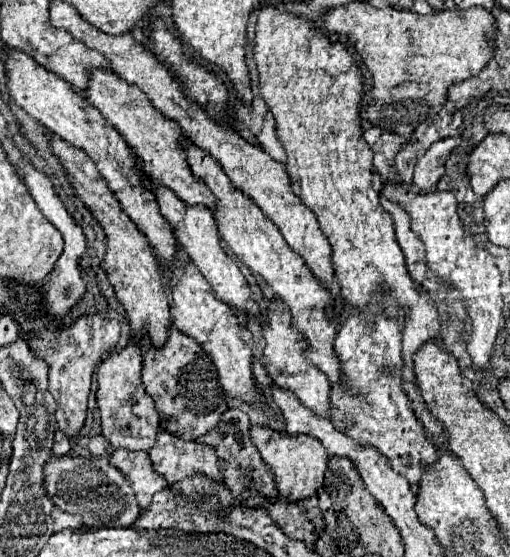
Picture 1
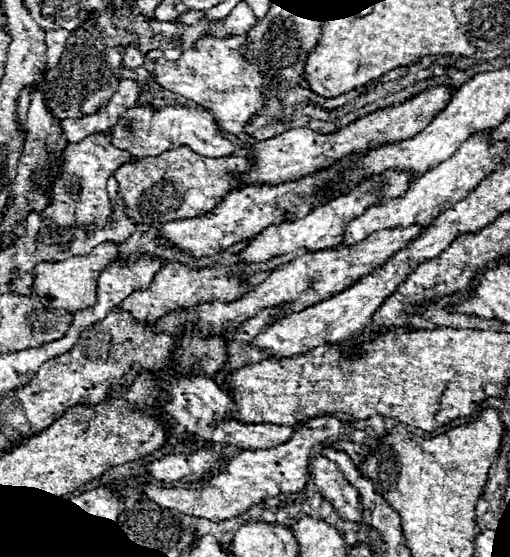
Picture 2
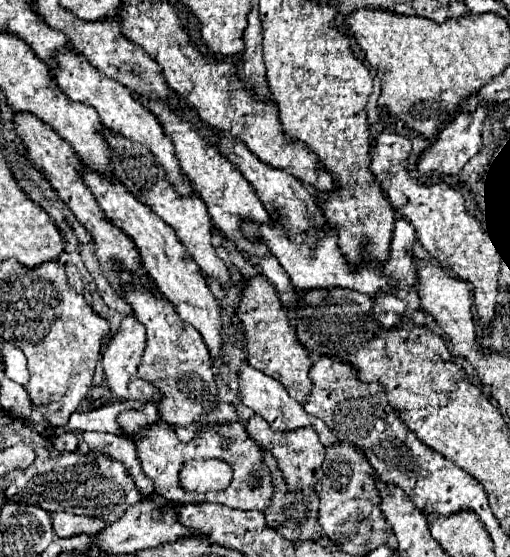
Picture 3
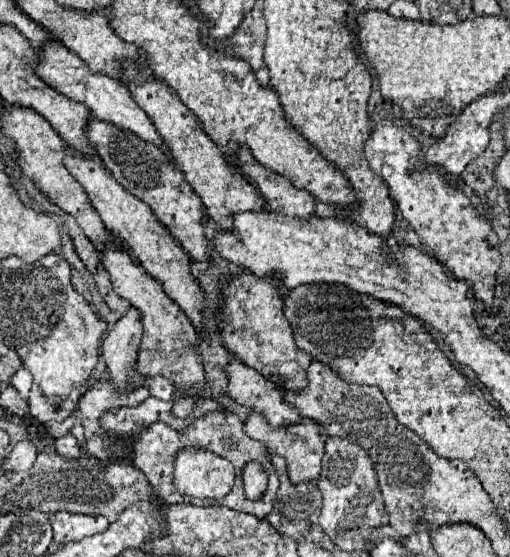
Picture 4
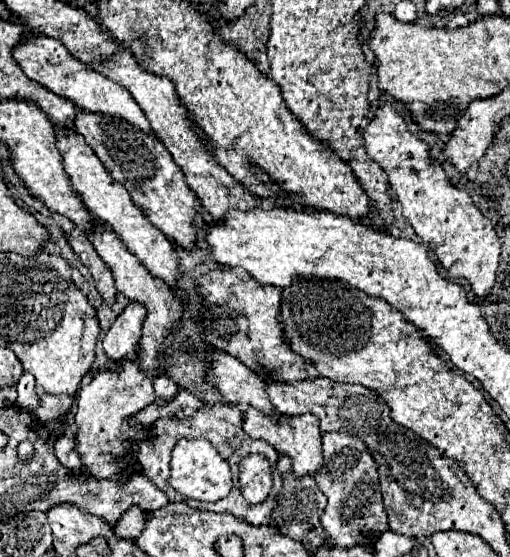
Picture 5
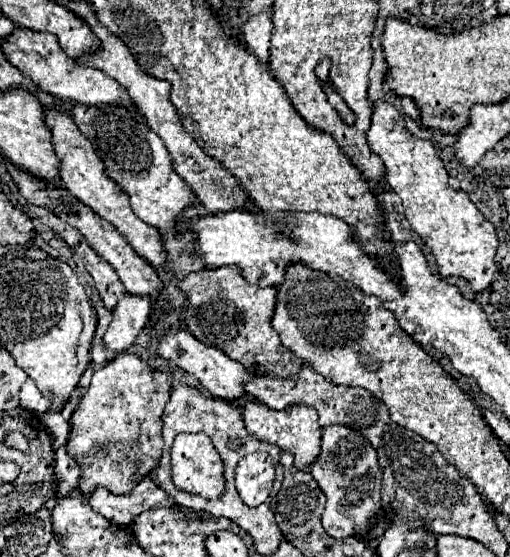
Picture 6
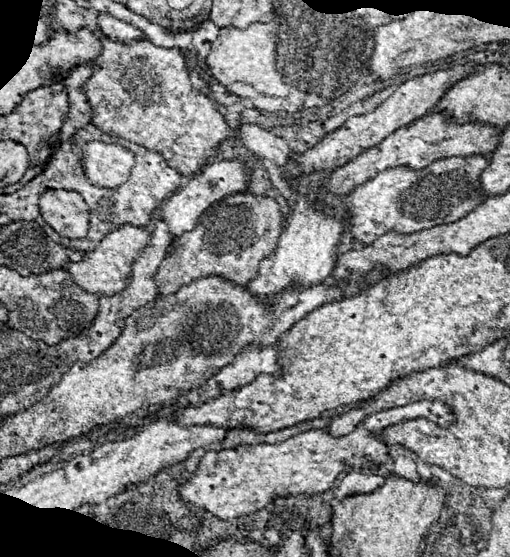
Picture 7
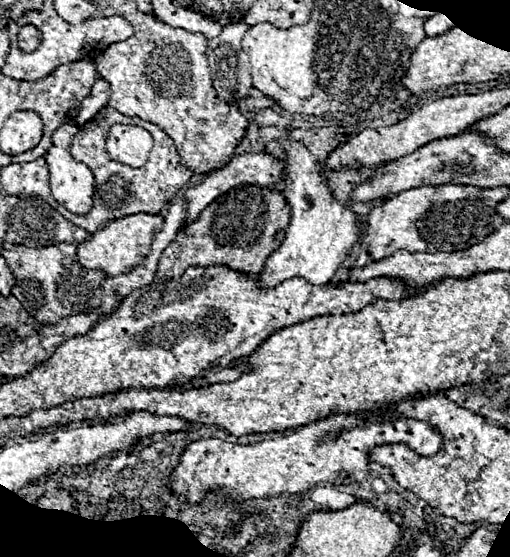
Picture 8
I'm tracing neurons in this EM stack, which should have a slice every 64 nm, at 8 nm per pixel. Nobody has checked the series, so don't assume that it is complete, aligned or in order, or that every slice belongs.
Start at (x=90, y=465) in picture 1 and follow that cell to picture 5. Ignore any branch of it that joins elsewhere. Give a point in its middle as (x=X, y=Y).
(x=45, y=483)

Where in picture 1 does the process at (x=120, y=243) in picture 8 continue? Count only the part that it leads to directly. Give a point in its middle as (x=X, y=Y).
(x=299, y=464)

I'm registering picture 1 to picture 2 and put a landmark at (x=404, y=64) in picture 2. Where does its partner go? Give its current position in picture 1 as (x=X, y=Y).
(x=15, y=175)

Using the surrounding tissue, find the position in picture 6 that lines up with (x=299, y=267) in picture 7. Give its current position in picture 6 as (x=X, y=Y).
(x=230, y=241)

